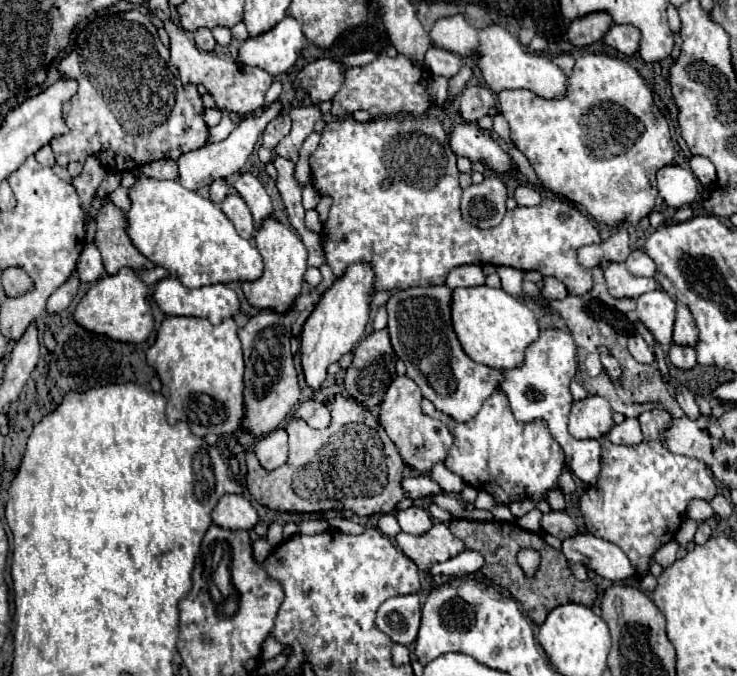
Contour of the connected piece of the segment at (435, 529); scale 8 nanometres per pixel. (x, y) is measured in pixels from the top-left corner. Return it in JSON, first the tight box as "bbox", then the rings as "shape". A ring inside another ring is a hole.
{"bbox":[395,522,465,570],"shape":[[[443,522],[433,524],[429,532],[421,536],[399,532],[395,540],[397,540],[397,546],[419,566],[419,570],[429,570],[431,564],[445,562],[465,550],[461,540],[455,538],[447,528],[447,524]]]}

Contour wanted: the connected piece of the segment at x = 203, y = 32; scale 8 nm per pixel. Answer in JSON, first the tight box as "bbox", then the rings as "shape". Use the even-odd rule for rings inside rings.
{"bbox":[195,28,217,52],"shape":[[[201,28],[201,30],[197,30],[197,32],[195,32],[195,44],[197,44],[197,48],[211,52],[211,50],[215,48],[215,44],[217,44],[217,42],[215,42],[215,38],[213,38],[211,30]]]}

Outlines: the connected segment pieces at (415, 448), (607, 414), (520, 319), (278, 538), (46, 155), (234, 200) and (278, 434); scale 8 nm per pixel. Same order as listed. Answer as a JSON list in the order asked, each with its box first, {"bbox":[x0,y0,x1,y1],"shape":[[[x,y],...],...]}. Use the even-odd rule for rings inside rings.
[{"bbox":[379,376,453,472],"shape":[[[397,376],[391,382],[391,386],[381,402],[379,424],[385,428],[389,438],[395,442],[403,462],[419,472],[431,472],[431,468],[435,464],[439,464],[447,458],[447,452],[453,444],[451,432],[441,420],[435,420],[427,414],[421,414],[421,390],[407,376]]]},{"bbox":[569,396,613,440],"shape":[[[589,396],[581,402],[573,402],[569,414],[569,432],[577,440],[599,440],[613,428],[611,416],[611,406],[601,396]]]},{"bbox":[451,284,541,370],"shape":[[[485,284],[475,288],[457,288],[453,292],[451,312],[453,328],[465,354],[479,364],[497,370],[519,368],[521,360],[525,360],[525,350],[541,332],[535,314],[503,288],[489,288]]]},{"bbox":[267,522,283,546],"shape":[[[273,522],[273,524],[269,526],[269,530],[267,530],[267,542],[269,542],[271,546],[277,546],[277,544],[283,542],[283,528],[281,528],[281,524]]]},{"bbox":[35,146,55,168],"shape":[[[43,146],[43,148],[35,154],[35,158],[37,158],[37,162],[43,164],[43,166],[49,166],[49,168],[55,166],[55,158],[53,158],[53,150],[51,150],[51,146]]]},{"bbox":[219,194,253,240],"shape":[[[229,194],[221,204],[219,208],[225,212],[225,216],[233,222],[235,230],[245,238],[245,240],[251,240],[253,236],[253,216],[247,208],[247,204],[243,202],[243,198],[239,194]]]},{"bbox":[255,428,289,470],"shape":[[[283,428],[273,430],[271,434],[263,436],[255,444],[255,454],[257,454],[261,466],[267,468],[267,470],[273,470],[273,468],[283,466],[285,460],[287,460],[287,452],[289,452],[287,432]]]}]

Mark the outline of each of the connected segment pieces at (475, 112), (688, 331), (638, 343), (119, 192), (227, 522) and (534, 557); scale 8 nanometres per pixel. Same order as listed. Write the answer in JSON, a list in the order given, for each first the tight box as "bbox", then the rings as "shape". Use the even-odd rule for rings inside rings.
[{"bbox":[459,86,495,122],"shape":[[[467,86],[459,98],[459,114],[465,122],[477,122],[495,106],[495,94],[487,86]]]},{"bbox":[673,304,697,346],"shape":[[[679,304],[677,306],[677,316],[675,316],[675,328],[673,328],[673,342],[675,344],[689,344],[689,346],[695,346],[697,342],[697,326],[695,326],[695,320],[689,312],[687,306]]]},{"bbox":[627,334,655,364],"shape":[[[635,334],[635,336],[631,336],[631,338],[627,340],[627,348],[629,348],[631,356],[633,356],[637,362],[643,362],[643,364],[647,362],[647,364],[651,364],[651,362],[655,360],[651,346],[647,346],[645,340],[643,340],[639,334]]]},{"bbox":[107,188,129,210],"shape":[[[117,188],[111,196],[107,196],[109,202],[113,202],[115,206],[119,206],[121,210],[129,210],[129,188]]]},{"bbox":[211,494,257,530],"shape":[[[225,494],[211,512],[213,524],[227,530],[251,530],[257,524],[257,510],[239,494]]]},{"bbox":[517,550,539,576],"shape":[[[521,550],[519,556],[517,556],[517,560],[519,560],[519,564],[521,564],[521,568],[525,570],[527,576],[533,576],[533,572],[539,566],[539,554],[533,552],[533,550]]]}]

